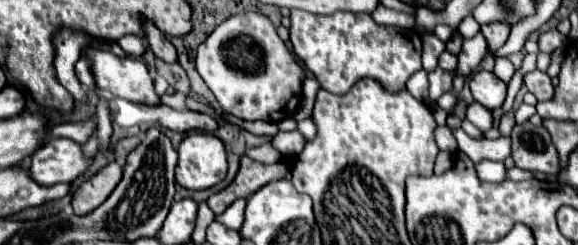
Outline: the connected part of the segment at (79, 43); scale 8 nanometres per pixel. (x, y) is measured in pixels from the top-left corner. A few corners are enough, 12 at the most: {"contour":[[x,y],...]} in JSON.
{"contour":[[80,30],[54,40],[58,80],[84,102],[88,94],[76,78],[80,50],[93,40]]}

